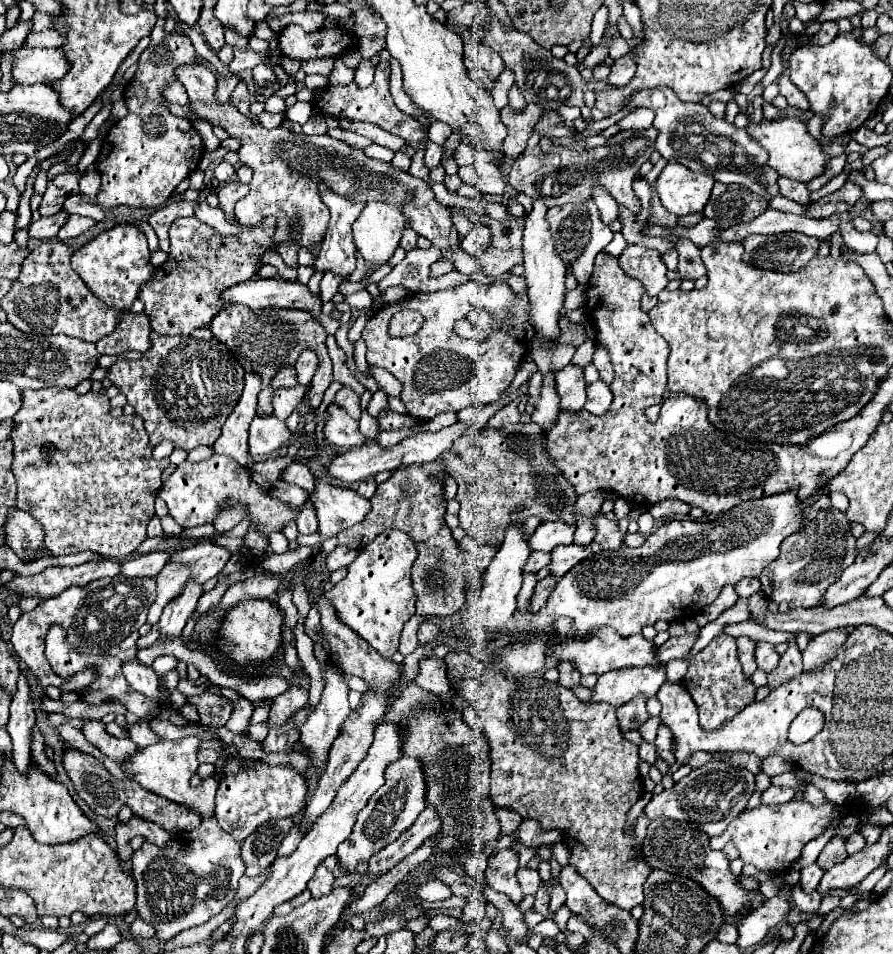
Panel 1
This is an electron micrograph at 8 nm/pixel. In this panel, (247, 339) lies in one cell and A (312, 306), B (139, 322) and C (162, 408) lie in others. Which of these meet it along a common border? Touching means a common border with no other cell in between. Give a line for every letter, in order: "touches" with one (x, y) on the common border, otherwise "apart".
A: touches (271, 307)
B: apart
C: touches (228, 350)

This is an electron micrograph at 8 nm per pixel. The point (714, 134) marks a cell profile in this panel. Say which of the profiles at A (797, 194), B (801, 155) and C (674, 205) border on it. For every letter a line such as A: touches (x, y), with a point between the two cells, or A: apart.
A: touches (778, 185)
B: touches (765, 150)
C: touches (697, 171)

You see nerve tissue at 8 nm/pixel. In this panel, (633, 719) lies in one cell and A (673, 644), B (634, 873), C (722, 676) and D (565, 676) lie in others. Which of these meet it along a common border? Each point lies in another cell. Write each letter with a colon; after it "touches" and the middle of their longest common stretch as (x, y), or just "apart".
A: apart
B: touches (617, 719)
C: apart
D: apart

